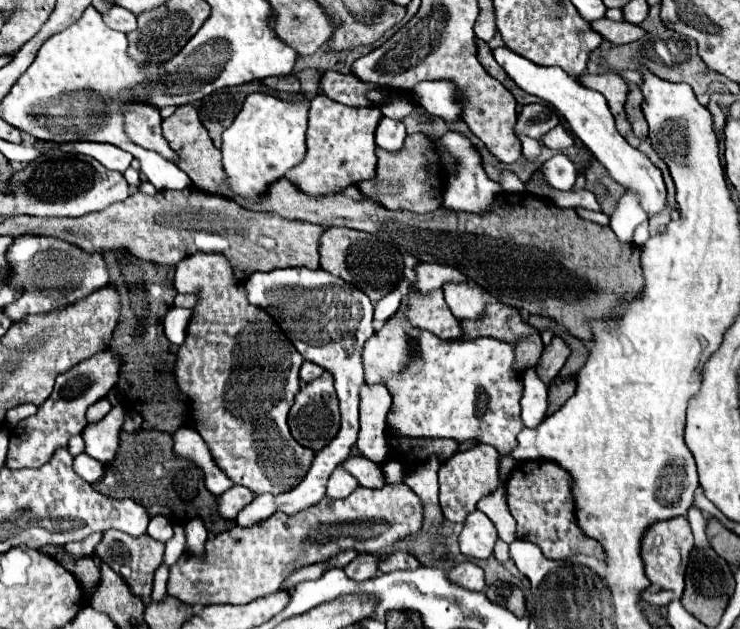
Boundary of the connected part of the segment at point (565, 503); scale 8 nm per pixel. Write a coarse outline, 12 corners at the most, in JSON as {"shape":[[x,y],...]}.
{"shape":[[553,461],[507,479],[517,537],[549,559],[605,549],[587,537],[573,479]]}

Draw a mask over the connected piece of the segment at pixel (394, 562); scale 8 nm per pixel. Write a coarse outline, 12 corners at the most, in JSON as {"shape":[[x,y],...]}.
{"shape":[[397,551],[379,563],[381,573],[413,571],[421,563]]}

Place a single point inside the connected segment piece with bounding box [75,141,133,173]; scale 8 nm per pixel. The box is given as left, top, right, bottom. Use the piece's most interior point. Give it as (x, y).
(112, 157)

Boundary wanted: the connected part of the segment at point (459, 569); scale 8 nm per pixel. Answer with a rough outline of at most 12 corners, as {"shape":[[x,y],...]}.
{"shape":[[455,565],[449,581],[469,591],[483,591],[479,565]]}

